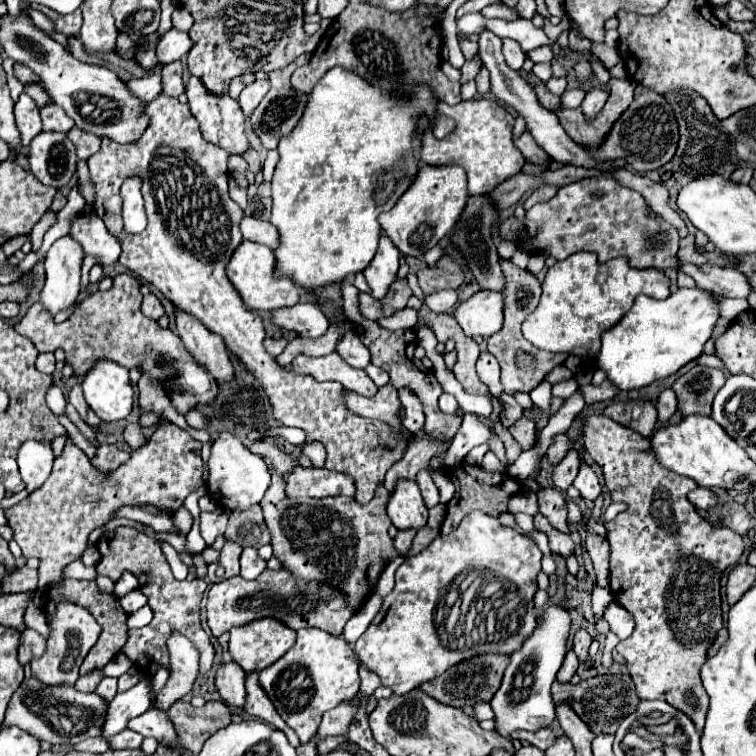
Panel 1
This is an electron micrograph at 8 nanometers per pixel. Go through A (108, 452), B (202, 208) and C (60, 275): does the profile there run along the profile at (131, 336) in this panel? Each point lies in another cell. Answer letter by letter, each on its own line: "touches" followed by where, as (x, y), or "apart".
A: apart
B: touches (134, 275)
C: touches (45, 309)

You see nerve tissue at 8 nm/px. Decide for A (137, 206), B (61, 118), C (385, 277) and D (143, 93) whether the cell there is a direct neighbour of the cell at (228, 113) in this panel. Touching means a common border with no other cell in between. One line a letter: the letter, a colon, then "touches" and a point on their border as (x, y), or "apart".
A: apart
B: apart
C: apart
D: apart

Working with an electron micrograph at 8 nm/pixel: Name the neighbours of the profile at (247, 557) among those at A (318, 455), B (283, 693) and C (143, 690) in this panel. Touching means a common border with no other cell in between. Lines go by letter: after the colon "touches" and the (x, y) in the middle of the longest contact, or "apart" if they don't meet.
A: apart
B: apart
C: apart

